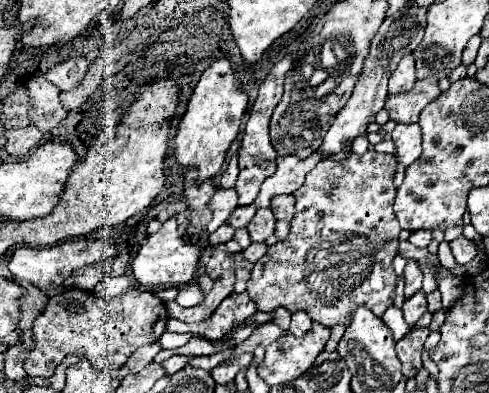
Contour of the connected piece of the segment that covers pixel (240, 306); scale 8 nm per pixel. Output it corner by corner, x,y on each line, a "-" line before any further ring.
247,292
231,294
231,296
227,296
227,300
223,300
217,306
217,310
207,320
197,322
197,324
188,324
177,319
169,319
166,330
178,334
197,334
197,336
203,336
203,338
209,338
209,340
219,340
235,324
247,320
255,312
257,312
255,302
249,300

